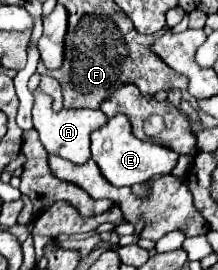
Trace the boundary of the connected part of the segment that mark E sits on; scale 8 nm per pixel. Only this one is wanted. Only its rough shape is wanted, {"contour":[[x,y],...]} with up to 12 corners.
{"contour":[[118,114],[92,134],[92,160],[112,186],[176,168],[178,154],[138,140]]}

